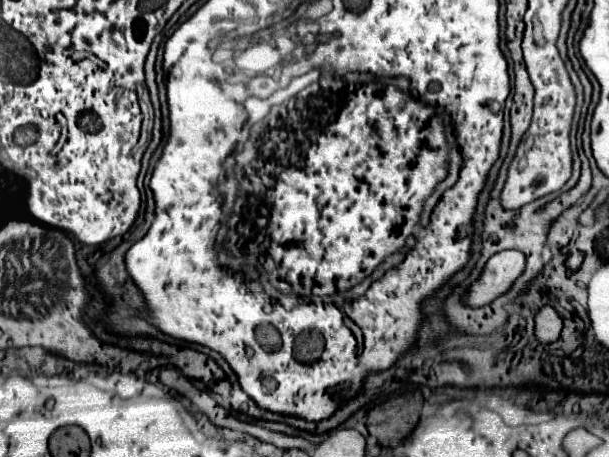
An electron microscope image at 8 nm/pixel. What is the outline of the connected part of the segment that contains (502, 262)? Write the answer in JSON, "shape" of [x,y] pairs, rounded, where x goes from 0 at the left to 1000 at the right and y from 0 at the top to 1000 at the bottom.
{"shape":[[[823,549],[810,558],[793,602],[773,624],[764,663],[790,672],[839,632],[849,606],[862,593],[862,558],[856,549]]]}

